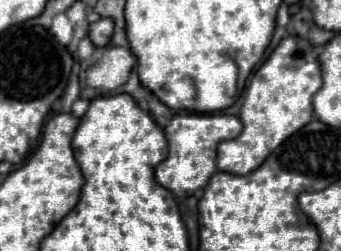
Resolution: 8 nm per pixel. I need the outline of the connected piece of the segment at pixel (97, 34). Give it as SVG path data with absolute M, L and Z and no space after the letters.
M101 18L97 22L93 22L89 26L89 38L95 46L107 46L111 36L113 36L113 28L115 28L115 22L113 18Z

